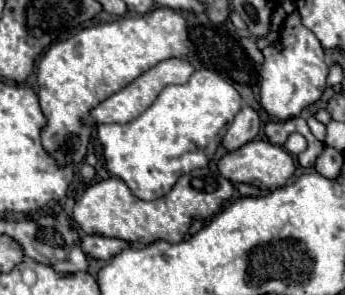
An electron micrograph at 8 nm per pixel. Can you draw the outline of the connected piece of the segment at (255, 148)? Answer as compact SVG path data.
M253 140L253 142L245 144L243 148L225 154L217 162L217 166L219 166L219 172L235 184L245 182L245 184L255 184L265 190L275 190L275 188L285 186L289 182L289 178L295 174L295 162L293 162L291 154L285 148L271 144L267 140Z

